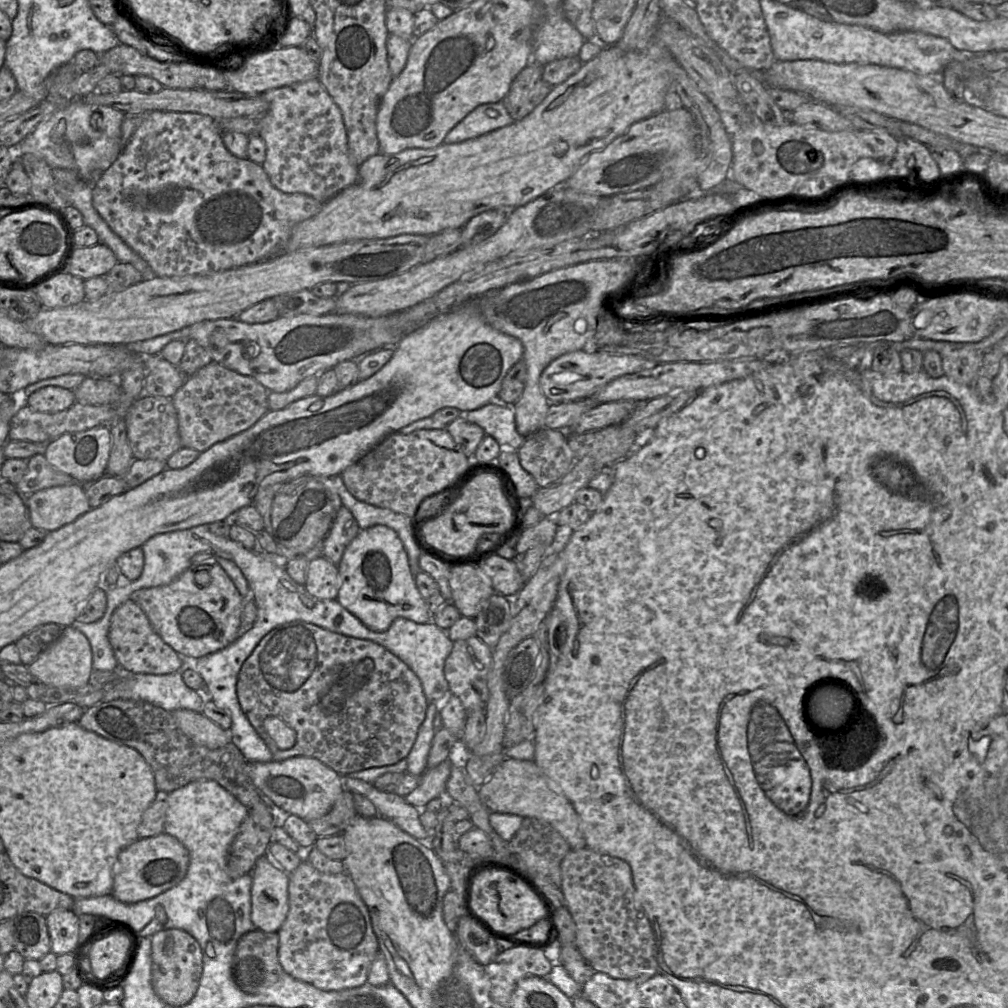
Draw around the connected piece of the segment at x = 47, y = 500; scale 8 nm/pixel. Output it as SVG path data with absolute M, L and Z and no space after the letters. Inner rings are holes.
M80 483L39 490L24 503L32 526L45 532L57 530L91 509L85 486Z

